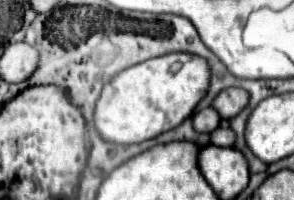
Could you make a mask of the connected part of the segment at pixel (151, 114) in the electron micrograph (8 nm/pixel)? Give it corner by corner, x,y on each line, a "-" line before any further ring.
174,52
126,68
100,94
94,120
96,130
108,142
138,144
180,126
192,116
210,86
210,64
196,54

